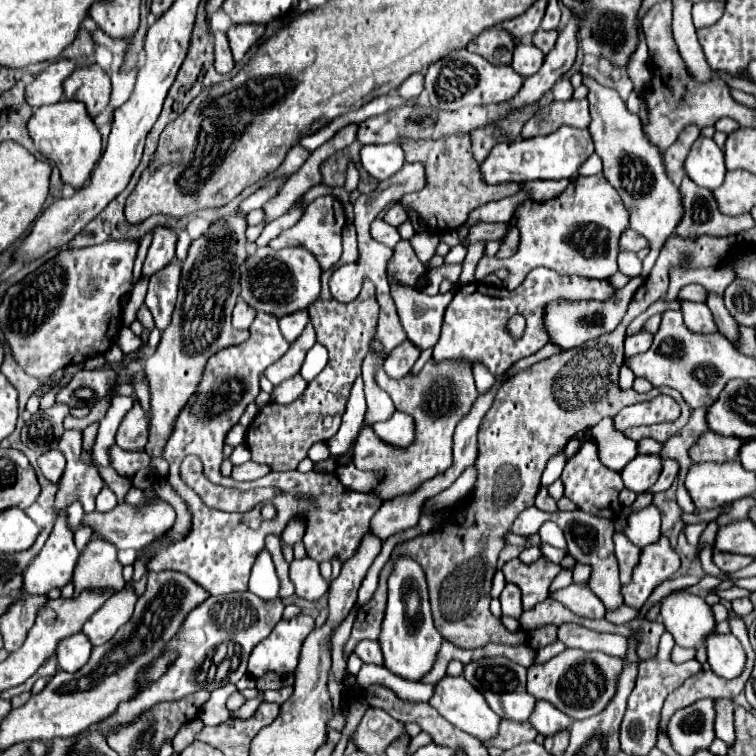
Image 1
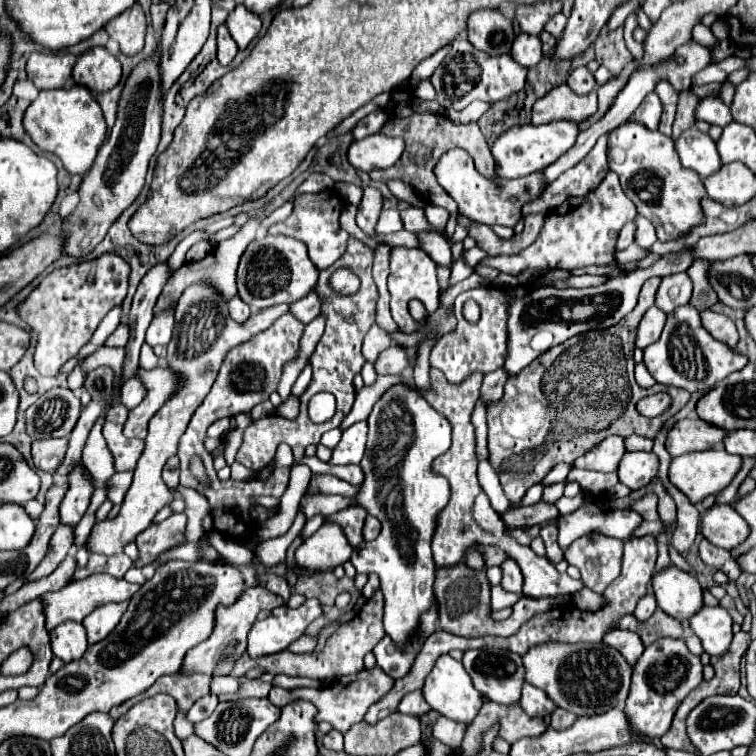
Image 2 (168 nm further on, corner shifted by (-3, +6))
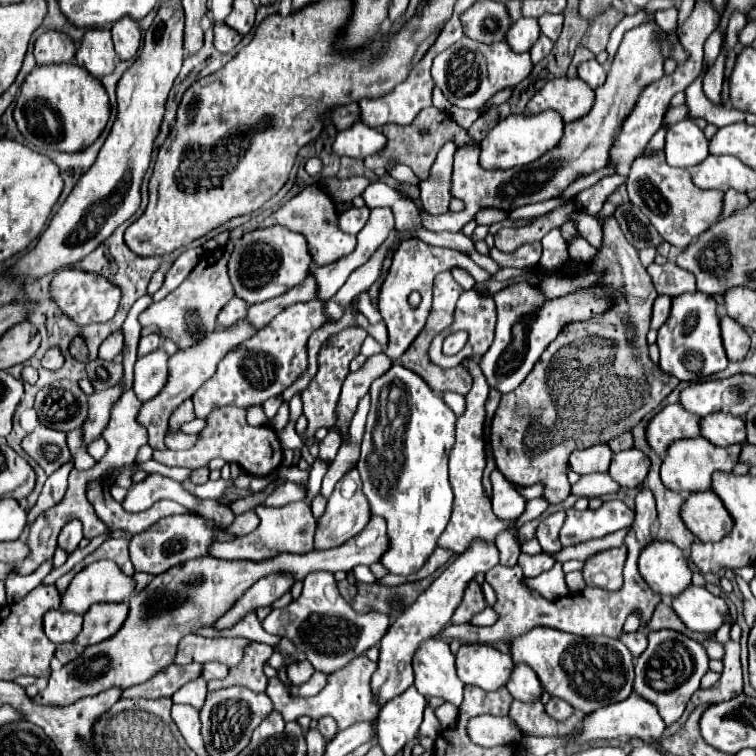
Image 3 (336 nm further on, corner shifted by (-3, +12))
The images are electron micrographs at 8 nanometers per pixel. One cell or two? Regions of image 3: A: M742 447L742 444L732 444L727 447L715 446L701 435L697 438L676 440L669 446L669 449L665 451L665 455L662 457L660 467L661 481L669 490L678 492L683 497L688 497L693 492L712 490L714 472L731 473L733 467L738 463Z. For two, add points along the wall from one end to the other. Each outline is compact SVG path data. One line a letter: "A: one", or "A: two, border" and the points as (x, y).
A: one

